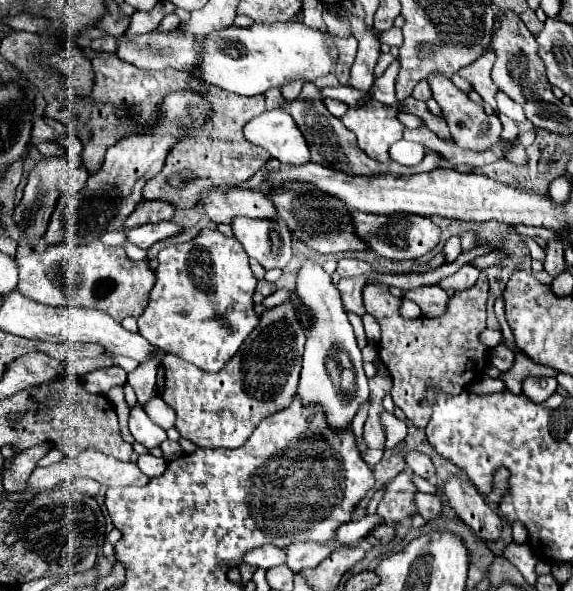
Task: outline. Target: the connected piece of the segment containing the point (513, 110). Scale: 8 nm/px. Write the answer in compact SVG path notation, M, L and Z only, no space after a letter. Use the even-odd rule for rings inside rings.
M497 92L497 102L499 106L503 106L503 114L513 118L515 122L523 122L525 120L525 114L523 114L523 108L519 108L517 102L513 102L509 96L505 96L503 92Z

